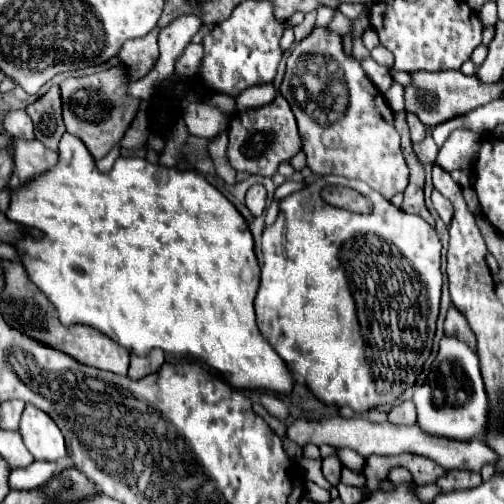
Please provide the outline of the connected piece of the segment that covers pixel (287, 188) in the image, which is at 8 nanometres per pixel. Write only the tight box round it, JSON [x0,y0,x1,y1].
[273,182,305,200]

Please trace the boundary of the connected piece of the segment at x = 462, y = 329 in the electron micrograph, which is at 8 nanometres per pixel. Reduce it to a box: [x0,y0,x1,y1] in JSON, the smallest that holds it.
[445,304,475,350]

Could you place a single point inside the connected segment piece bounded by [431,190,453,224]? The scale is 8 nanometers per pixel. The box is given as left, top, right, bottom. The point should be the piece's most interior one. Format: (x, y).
(442, 205)

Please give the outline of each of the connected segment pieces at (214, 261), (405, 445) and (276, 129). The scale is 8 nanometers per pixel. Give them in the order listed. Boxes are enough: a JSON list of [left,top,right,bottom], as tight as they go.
[[5,134,293,392],[287,416,497,472],[227,94,301,176]]

